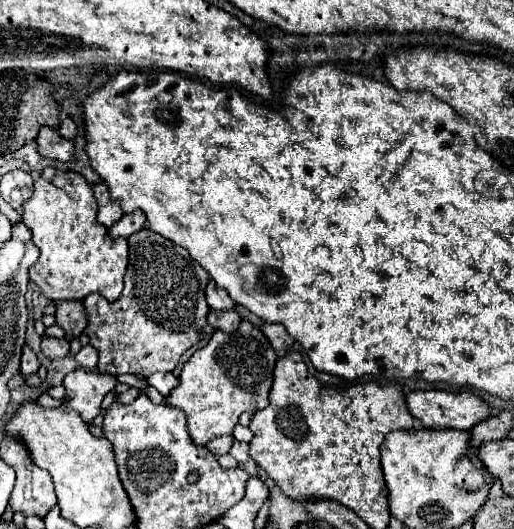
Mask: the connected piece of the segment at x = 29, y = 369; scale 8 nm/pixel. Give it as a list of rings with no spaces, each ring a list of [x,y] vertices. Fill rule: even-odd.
[[[23,346],[23,356],[21,356],[21,374],[29,376],[29,374],[37,374],[39,370],[39,360],[35,356],[35,352],[29,346]]]

